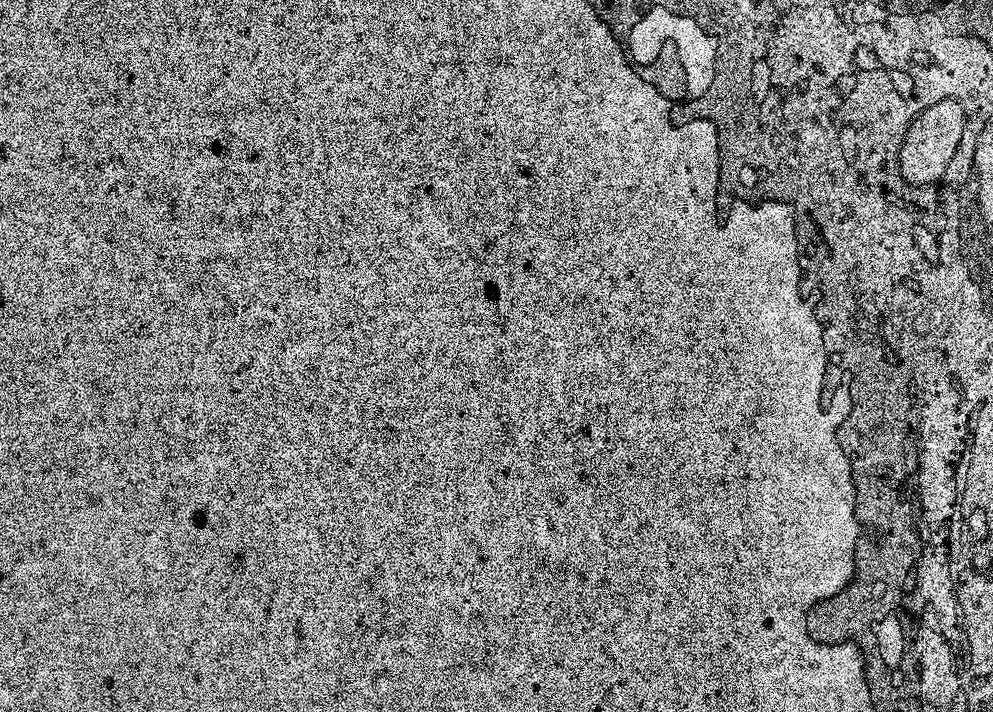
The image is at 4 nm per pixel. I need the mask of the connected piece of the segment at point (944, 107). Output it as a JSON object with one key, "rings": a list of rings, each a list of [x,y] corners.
{"rings":[[[949,98],[934,102],[914,118],[906,130],[900,151],[900,178],[904,184],[917,184],[923,188],[936,186],[943,181],[950,166],[957,163],[962,151],[962,134],[966,130],[964,107],[959,100]]]}

